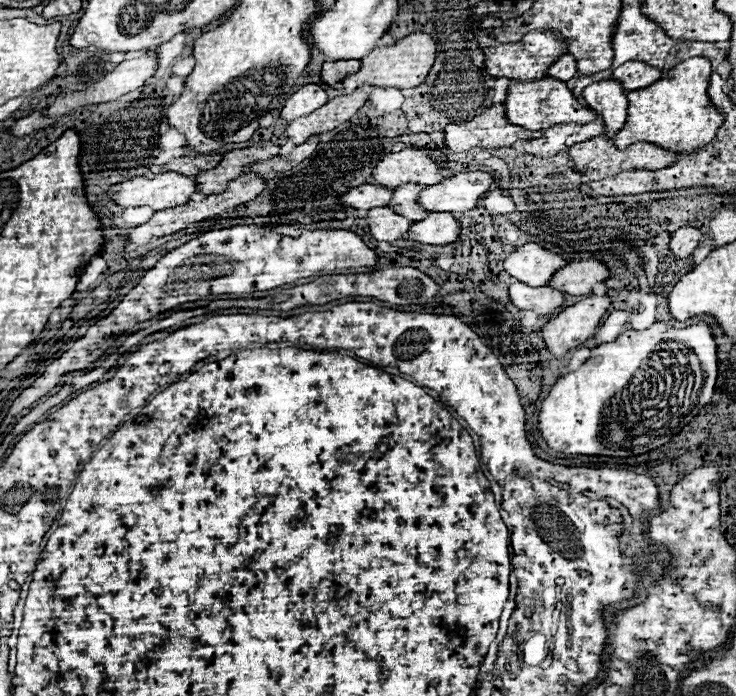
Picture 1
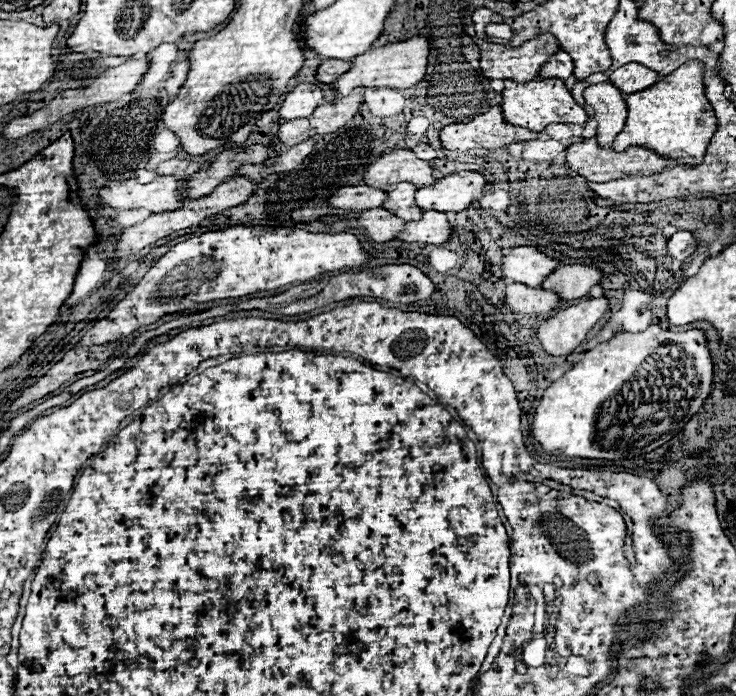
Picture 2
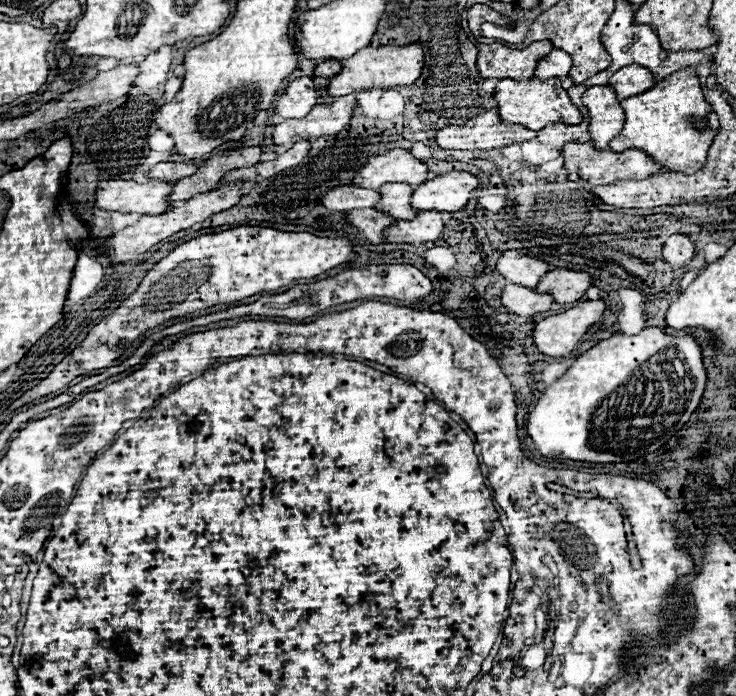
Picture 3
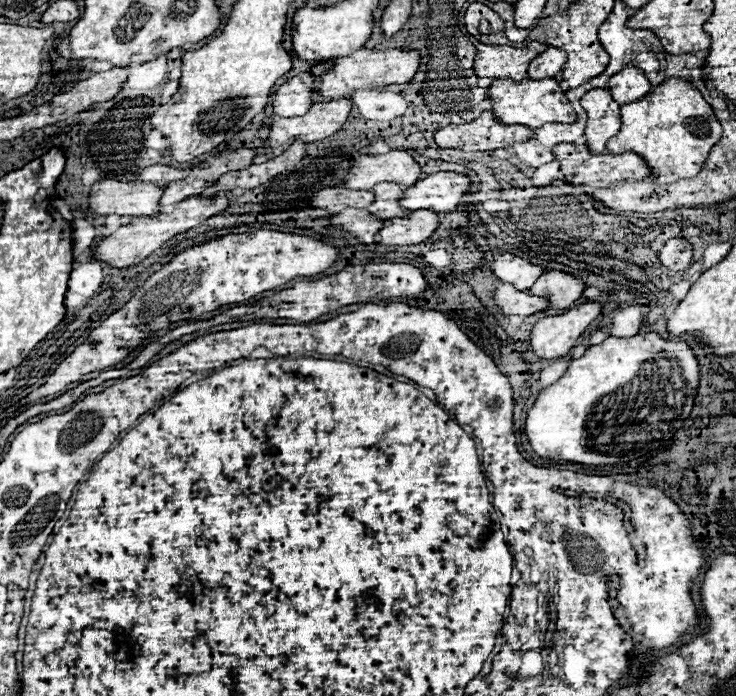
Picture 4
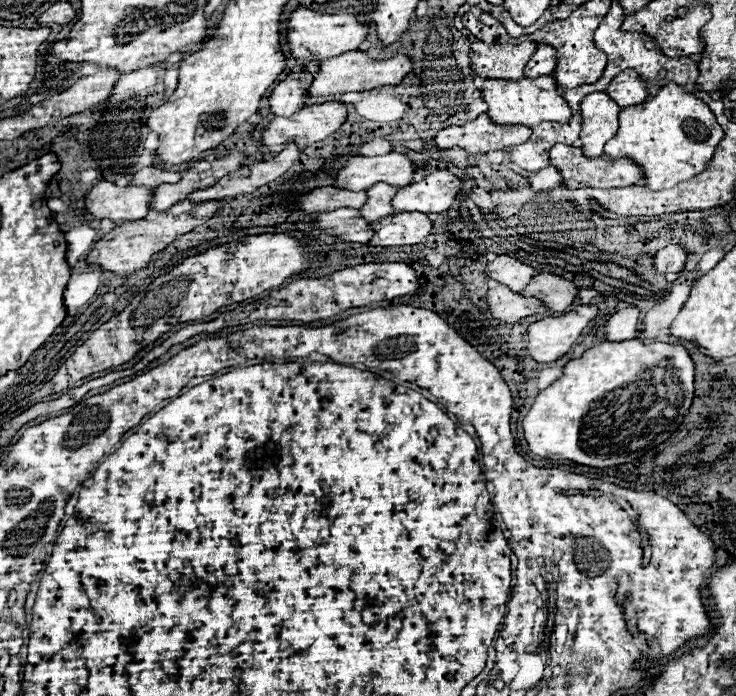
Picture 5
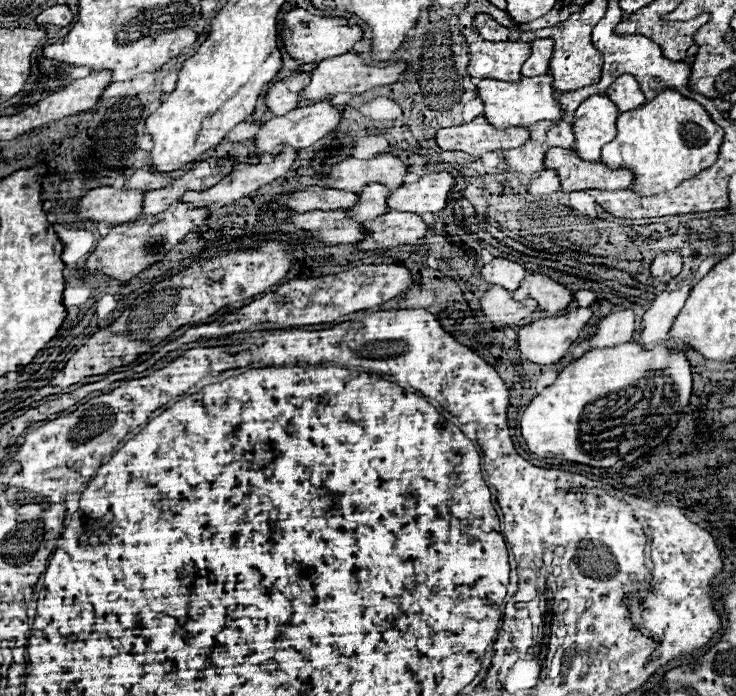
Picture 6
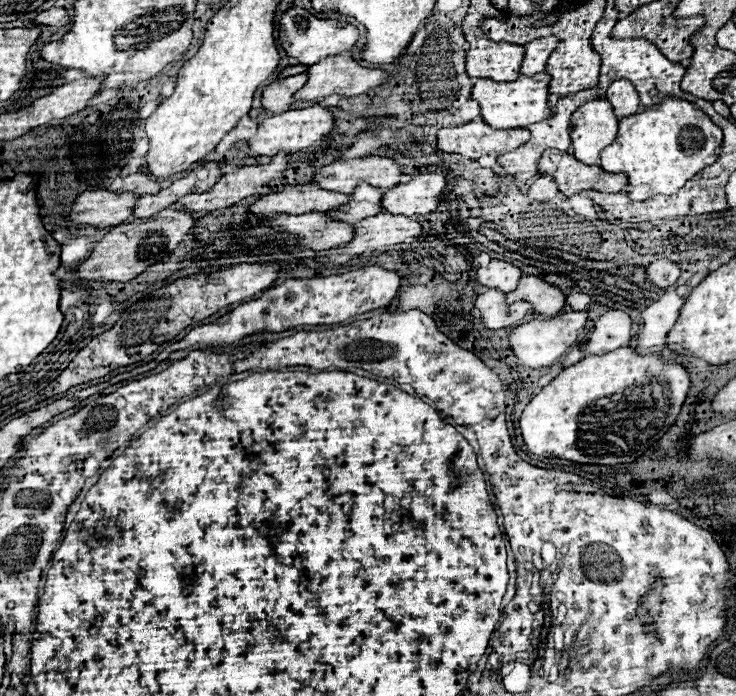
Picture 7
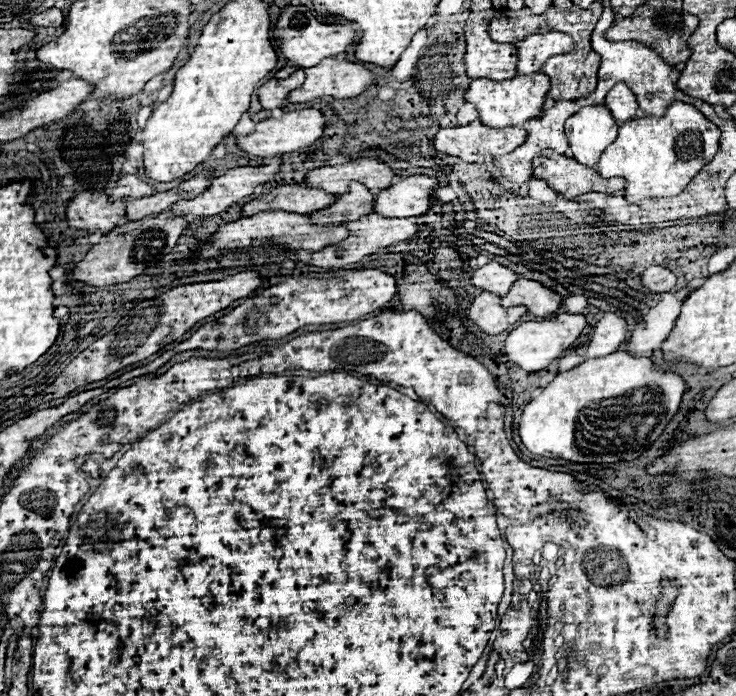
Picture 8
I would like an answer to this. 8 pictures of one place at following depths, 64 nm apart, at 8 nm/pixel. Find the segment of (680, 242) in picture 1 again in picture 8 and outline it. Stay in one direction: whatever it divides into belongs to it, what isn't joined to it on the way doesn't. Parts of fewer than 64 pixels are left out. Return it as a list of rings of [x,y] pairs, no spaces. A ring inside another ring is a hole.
[[[650,266],[642,272],[642,284],[652,292],[668,292],[676,284],[676,274],[664,266]]]

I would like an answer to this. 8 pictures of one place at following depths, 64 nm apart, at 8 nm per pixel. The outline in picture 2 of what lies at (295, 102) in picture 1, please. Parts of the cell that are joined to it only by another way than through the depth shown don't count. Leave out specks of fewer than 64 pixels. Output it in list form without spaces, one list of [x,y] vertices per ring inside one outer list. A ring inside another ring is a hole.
[[[310,82],[298,84],[282,102],[280,106],[280,116],[284,120],[294,120],[294,118],[304,118],[316,110],[316,106],[324,104],[324,92]]]

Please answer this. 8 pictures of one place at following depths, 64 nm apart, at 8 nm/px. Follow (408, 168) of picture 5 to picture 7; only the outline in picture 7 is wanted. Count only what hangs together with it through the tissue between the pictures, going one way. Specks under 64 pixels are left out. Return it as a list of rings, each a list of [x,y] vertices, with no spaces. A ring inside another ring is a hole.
[[[368,156],[324,166],[314,176],[314,180],[324,190],[352,194],[360,182],[380,186],[382,190],[390,190],[392,186],[400,184],[400,176],[402,168],[396,160],[386,156]]]

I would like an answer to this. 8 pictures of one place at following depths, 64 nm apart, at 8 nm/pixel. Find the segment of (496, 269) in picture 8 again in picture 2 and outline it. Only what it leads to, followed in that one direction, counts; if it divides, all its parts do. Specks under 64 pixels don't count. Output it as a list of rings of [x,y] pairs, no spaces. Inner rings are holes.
[[[536,246],[512,248],[512,254],[502,258],[502,272],[506,278],[540,288],[542,282],[560,266],[558,260],[542,254]]]

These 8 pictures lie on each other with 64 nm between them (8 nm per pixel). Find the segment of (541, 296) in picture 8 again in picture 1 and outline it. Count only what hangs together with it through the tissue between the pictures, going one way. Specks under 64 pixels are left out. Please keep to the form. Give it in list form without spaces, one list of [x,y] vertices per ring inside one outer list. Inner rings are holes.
[[[578,260],[570,262],[564,268],[560,268],[548,286],[558,288],[570,296],[586,296],[592,292],[592,286],[596,282],[604,282],[610,276],[610,270],[600,260]]]

